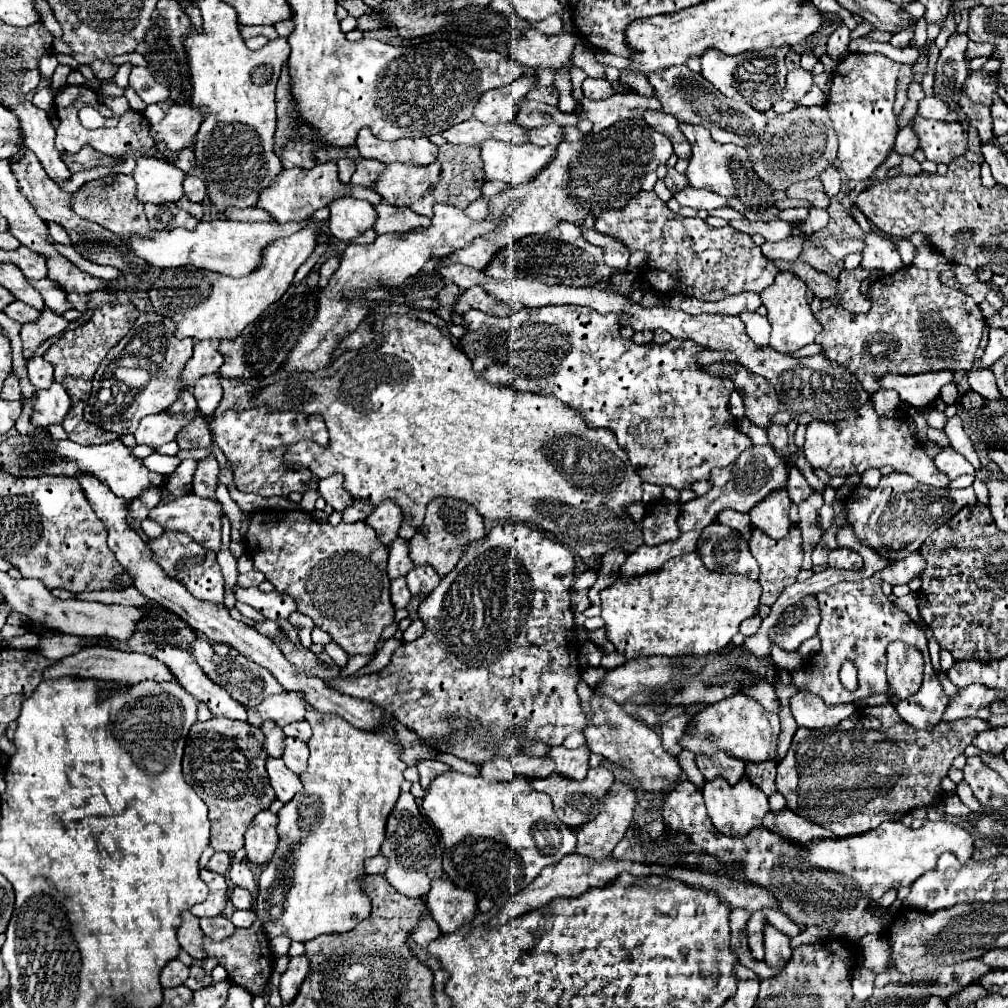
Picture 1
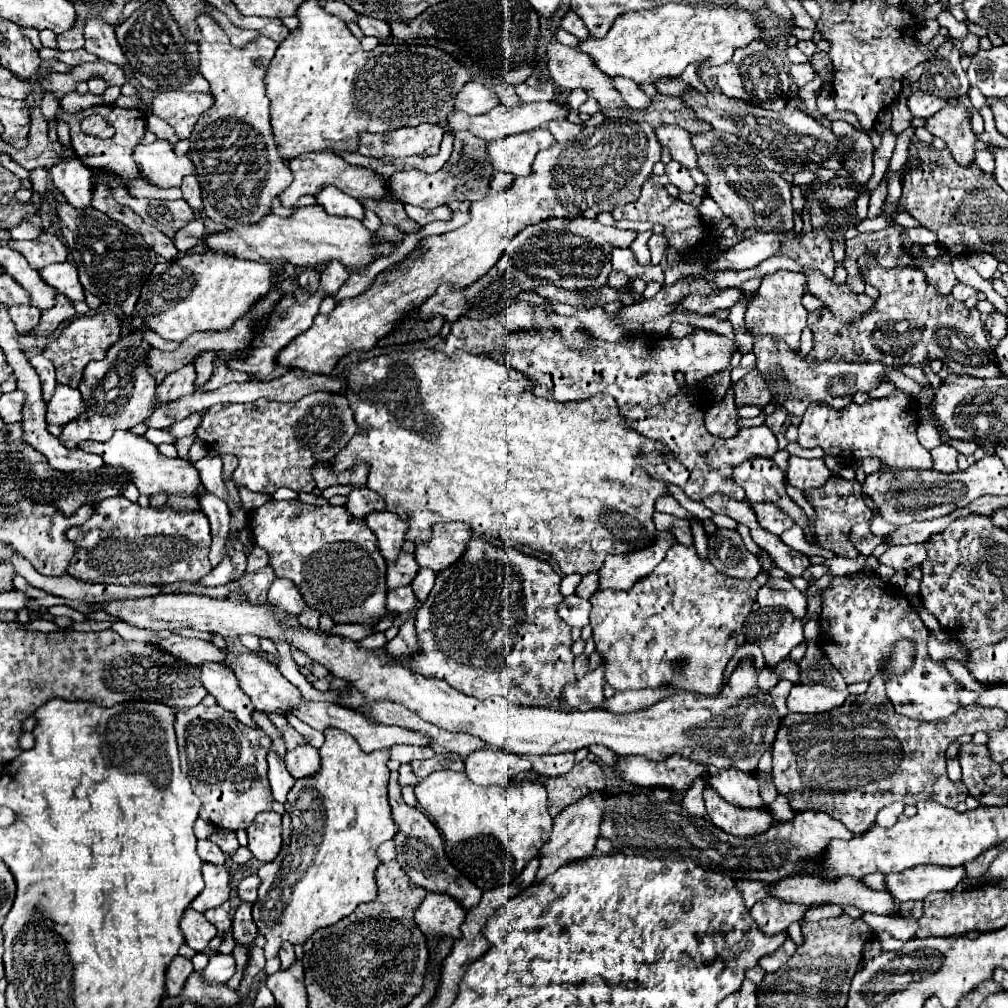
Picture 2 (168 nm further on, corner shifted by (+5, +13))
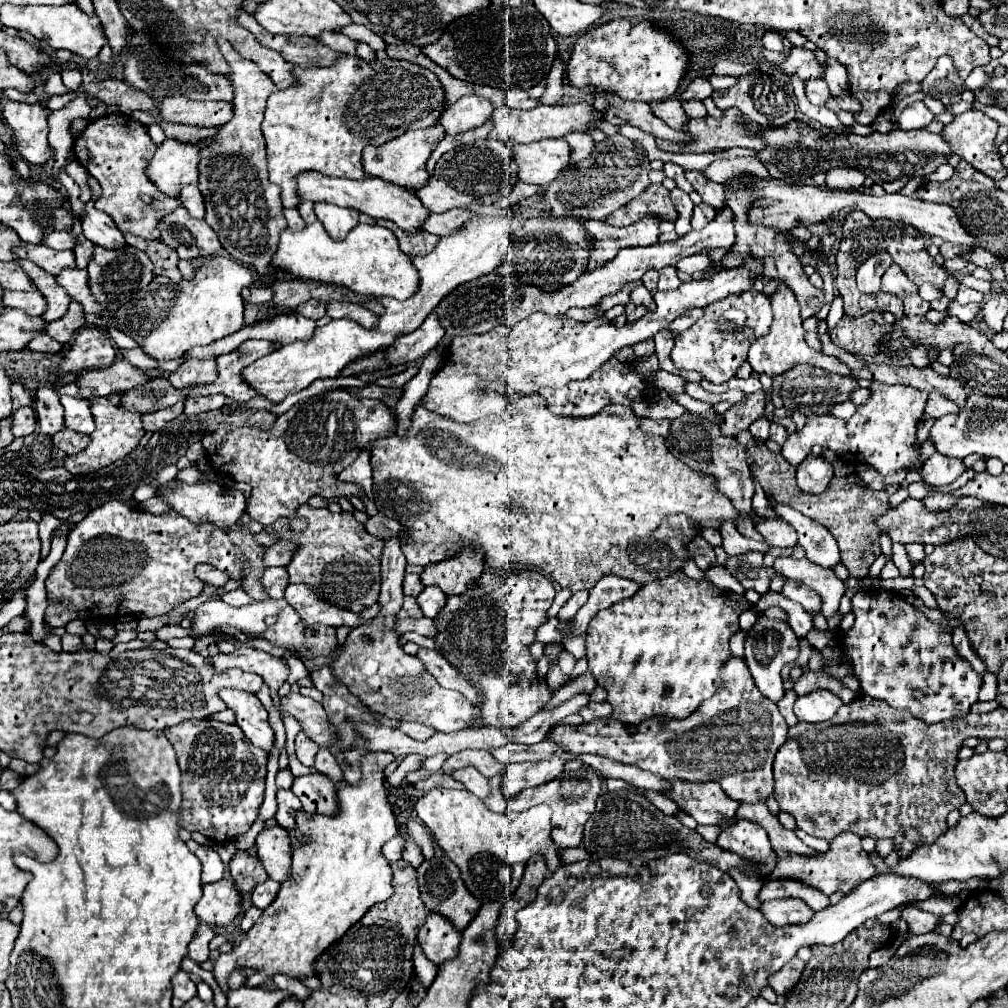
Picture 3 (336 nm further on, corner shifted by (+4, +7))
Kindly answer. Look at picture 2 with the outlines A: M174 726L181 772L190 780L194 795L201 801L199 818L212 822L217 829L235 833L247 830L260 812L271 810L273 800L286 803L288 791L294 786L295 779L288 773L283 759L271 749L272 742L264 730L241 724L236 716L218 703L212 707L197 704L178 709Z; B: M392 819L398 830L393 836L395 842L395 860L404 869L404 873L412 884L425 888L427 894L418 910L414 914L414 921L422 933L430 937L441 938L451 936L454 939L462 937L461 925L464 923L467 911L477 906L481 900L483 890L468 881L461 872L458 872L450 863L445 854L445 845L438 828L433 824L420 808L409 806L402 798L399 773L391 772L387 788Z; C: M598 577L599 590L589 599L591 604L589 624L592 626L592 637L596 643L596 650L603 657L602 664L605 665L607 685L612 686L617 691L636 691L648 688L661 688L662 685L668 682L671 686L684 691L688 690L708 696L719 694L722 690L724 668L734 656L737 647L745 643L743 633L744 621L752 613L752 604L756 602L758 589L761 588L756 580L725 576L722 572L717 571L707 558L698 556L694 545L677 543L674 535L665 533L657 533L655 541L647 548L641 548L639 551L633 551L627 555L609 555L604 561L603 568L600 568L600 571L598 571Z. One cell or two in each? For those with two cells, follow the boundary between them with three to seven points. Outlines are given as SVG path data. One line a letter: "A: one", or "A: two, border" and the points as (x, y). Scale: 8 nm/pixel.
A: two, border (271, 749), (266, 755), (266, 774), (268, 787), (273, 799)
B: two, border (427, 892), (440, 891), (449, 893), (467, 910)
C: two, border (676, 543), (647, 574), (638, 579), (629, 588), (599, 589)

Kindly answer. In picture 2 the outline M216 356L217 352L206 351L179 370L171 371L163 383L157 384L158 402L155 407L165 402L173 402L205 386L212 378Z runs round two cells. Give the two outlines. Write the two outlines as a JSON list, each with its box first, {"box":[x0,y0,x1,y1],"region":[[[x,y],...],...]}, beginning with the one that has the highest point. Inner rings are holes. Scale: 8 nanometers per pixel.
[{"box":[194,351,217,389],"region":[[[206,351],[195,357],[194,366],[197,374],[194,382],[195,389],[205,386],[212,378],[216,356],[217,352]]]},{"box":[155,360,196,407],"region":[[[194,360],[179,370],[171,371],[163,383],[157,384],[158,402],[155,407],[165,402],[173,402],[175,399],[194,391],[196,376]]]}]

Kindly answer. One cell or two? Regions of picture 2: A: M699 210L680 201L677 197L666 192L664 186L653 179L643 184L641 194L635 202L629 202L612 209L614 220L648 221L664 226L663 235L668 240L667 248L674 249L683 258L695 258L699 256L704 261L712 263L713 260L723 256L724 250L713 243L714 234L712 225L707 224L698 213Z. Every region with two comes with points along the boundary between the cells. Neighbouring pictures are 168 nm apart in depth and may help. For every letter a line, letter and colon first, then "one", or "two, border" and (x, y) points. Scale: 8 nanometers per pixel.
A: one

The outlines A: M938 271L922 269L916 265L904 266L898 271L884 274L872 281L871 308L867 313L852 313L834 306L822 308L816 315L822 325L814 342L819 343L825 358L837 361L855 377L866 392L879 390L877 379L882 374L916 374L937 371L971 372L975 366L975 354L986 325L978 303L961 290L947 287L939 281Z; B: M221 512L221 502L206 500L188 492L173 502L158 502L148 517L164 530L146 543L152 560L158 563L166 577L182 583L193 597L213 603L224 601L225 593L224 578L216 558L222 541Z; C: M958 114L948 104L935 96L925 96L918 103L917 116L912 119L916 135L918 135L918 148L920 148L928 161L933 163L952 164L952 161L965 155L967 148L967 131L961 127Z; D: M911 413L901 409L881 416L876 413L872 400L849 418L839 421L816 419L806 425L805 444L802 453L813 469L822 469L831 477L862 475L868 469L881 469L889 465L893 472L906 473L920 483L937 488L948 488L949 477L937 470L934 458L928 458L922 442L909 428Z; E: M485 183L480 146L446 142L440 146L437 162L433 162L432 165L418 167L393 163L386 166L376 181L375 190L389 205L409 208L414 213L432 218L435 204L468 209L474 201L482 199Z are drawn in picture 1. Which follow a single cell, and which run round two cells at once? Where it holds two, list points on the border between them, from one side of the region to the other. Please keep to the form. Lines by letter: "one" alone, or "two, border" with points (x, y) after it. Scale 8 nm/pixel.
A: one
B: two, border (164, 531), (179, 530), (187, 532), (216, 553)
C: two, border (917, 116), (920, 115), (946, 122), (958, 120)
D: one
E: one

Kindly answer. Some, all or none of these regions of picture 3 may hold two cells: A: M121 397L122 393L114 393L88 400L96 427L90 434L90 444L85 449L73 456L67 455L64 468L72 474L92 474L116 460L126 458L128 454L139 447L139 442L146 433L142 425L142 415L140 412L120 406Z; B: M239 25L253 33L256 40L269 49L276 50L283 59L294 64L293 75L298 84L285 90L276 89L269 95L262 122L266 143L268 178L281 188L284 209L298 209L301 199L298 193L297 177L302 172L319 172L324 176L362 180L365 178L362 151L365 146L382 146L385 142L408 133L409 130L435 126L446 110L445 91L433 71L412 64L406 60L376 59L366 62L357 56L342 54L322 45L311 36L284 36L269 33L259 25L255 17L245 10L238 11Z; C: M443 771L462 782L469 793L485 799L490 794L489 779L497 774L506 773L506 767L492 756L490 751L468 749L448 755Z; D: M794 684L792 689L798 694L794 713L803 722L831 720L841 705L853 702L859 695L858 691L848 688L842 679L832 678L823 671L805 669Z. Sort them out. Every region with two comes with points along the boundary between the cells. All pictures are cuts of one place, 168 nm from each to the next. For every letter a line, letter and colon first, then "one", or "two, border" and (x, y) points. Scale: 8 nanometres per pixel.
A: one
B: two, border (342, 55), (329, 66), (294, 65)
C: two, border (451, 773), (454, 769), (472, 766), (488, 779)
D: two, border (798, 697), (815, 689), (825, 688), (831, 690), (844, 703)

